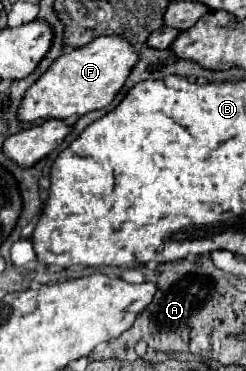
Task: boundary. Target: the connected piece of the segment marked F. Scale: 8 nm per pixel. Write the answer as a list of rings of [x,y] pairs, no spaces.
[[[118,35],[94,39],[86,47],[68,49],[48,67],[48,71],[36,83],[26,89],[18,107],[18,119],[72,119],[102,109],[110,105],[114,95],[122,89],[136,61],[138,53],[130,47],[130,43],[126,43],[126,39],[118,39]]]

